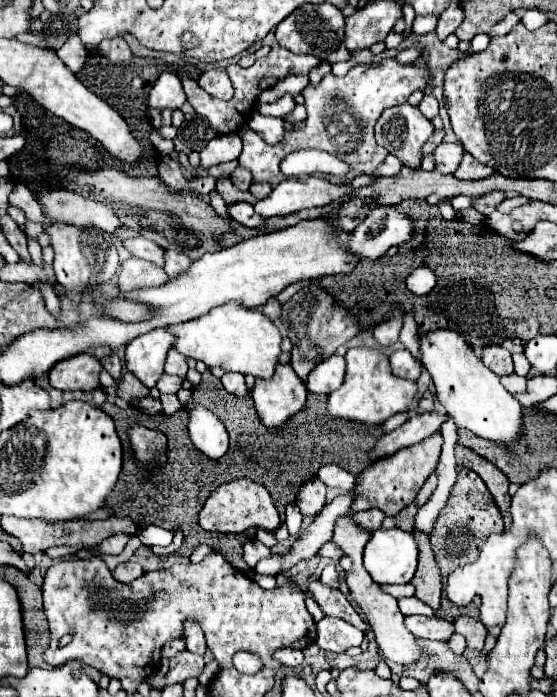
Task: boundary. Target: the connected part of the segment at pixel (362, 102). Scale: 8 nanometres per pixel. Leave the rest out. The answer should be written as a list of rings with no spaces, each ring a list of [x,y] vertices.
[[[385,58],[371,64],[359,64],[351,68],[343,78],[337,78],[333,74],[327,74],[319,84],[309,84],[303,90],[307,118],[303,120],[301,128],[287,130],[287,136],[283,136],[283,142],[279,146],[271,146],[259,138],[253,130],[247,130],[243,138],[243,152],[239,156],[239,164],[249,168],[253,172],[253,182],[269,182],[271,186],[277,186],[285,180],[285,176],[279,170],[279,162],[303,148],[317,148],[335,154],[343,162],[351,166],[351,170],[339,180],[347,182],[361,174],[371,174],[385,158],[387,150],[381,148],[373,138],[373,128],[383,110],[391,106],[405,104],[409,94],[417,90],[425,90],[431,84],[431,72],[425,64],[399,64],[395,58]]]

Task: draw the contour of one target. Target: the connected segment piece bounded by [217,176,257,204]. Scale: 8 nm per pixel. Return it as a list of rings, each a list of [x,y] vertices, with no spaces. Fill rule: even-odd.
[[[221,176],[219,180],[217,180],[217,192],[223,196],[223,200],[225,202],[229,202],[229,204],[233,204],[233,202],[249,202],[249,204],[255,204],[257,200],[255,200],[255,196],[247,190],[247,192],[243,192],[243,190],[239,190],[233,182],[231,182],[231,178],[229,176]]]

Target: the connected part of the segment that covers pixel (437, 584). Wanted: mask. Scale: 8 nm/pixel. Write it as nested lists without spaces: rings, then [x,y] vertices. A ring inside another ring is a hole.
[[[413,530],[413,534],[419,544],[419,568],[411,584],[415,586],[415,596],[427,606],[431,606],[433,610],[437,610],[441,604],[441,574],[437,568],[429,538],[419,530]]]

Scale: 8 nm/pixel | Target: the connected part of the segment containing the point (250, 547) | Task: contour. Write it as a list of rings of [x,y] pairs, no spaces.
[[[249,540],[249,542],[245,544],[243,560],[245,560],[251,568],[255,568],[255,564],[257,564],[261,558],[267,558],[267,556],[271,556],[271,550],[265,548],[263,544],[259,544],[257,540]]]

